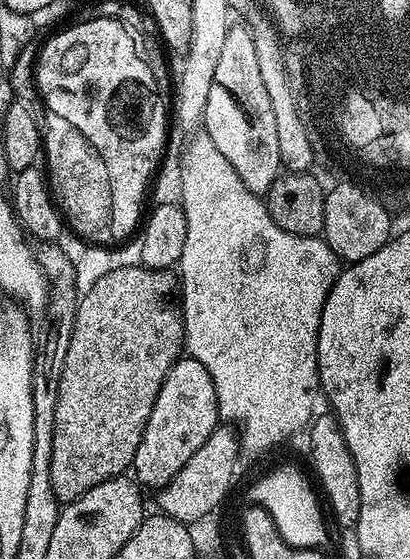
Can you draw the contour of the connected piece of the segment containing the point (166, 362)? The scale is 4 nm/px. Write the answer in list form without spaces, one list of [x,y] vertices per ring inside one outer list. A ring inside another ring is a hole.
[[[141,265],[115,269],[91,287],[81,292],[74,308],[74,328],[70,330],[70,340],[64,344],[62,356],[62,372],[60,373],[60,391],[56,397],[56,413],[54,414],[54,432],[52,433],[52,457],[50,458],[50,476],[52,477],[52,493],[59,504],[71,503],[76,497],[88,493],[92,485],[100,485],[100,481],[114,479],[123,474],[133,464],[136,449],[144,437],[144,429],[148,425],[148,417],[152,417],[152,405],[156,405],[156,397],[160,393],[160,385],[164,385],[164,377],[172,369],[172,365],[184,351],[186,338],[182,324],[182,309],[180,306],[179,280],[173,270],[157,271]]]

